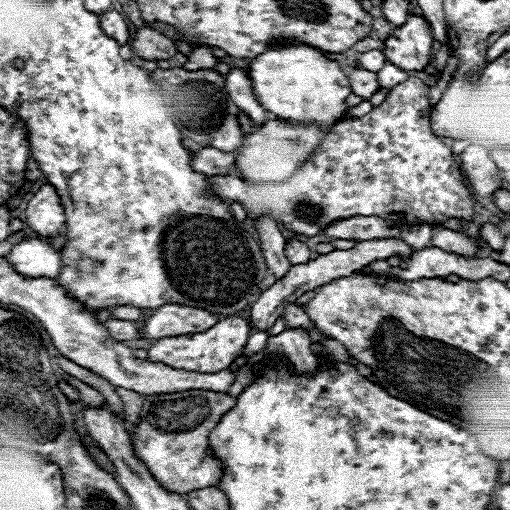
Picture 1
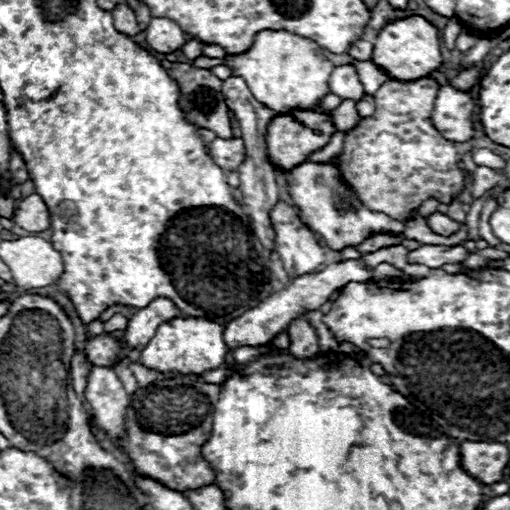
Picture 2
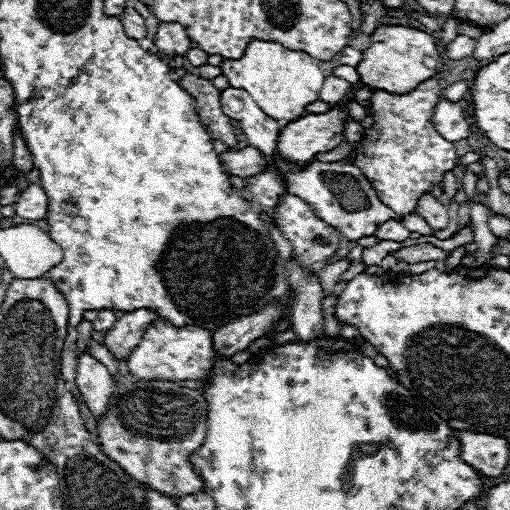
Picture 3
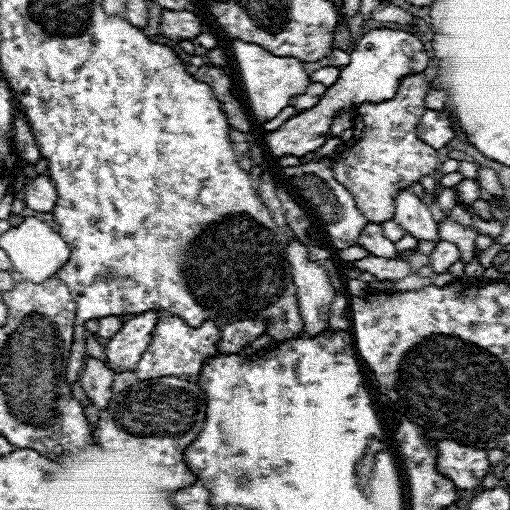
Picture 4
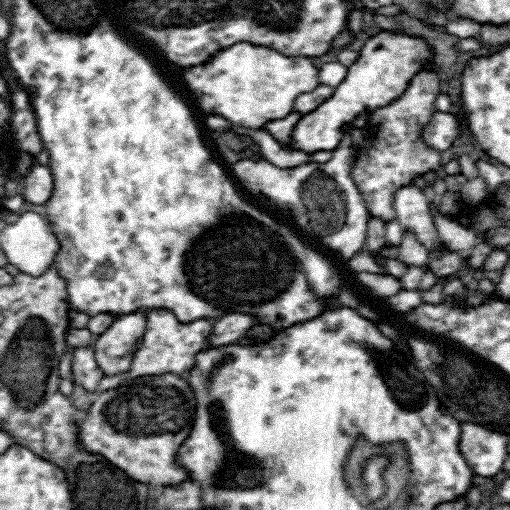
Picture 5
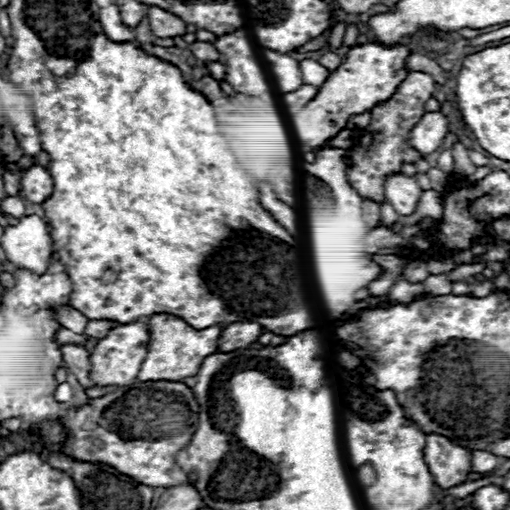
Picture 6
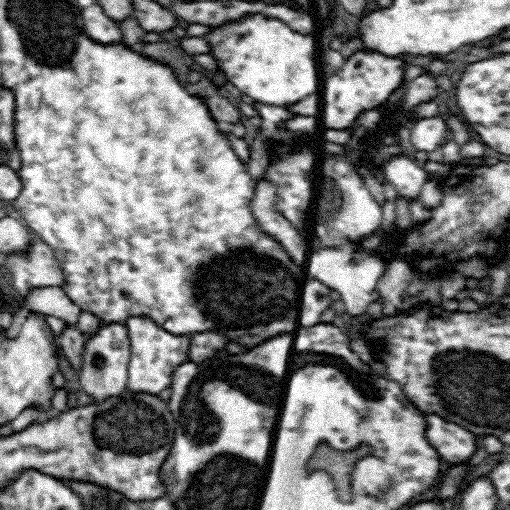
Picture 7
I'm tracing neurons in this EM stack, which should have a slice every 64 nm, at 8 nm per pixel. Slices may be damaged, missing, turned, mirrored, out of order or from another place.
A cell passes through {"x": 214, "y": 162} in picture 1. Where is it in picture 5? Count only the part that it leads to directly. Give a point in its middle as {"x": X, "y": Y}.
{"x": 330, "y": 212}

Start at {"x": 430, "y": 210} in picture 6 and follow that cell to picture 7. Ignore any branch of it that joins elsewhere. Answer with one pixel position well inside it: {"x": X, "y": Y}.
{"x": 431, "y": 194}

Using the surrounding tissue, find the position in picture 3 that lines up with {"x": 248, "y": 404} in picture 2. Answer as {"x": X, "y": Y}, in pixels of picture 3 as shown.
{"x": 247, "y": 411}

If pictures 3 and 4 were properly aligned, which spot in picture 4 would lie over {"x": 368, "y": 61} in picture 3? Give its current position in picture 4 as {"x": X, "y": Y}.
{"x": 357, "y": 64}

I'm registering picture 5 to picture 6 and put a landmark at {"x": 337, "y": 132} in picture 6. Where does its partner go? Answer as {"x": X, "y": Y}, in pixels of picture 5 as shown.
{"x": 351, "y": 131}

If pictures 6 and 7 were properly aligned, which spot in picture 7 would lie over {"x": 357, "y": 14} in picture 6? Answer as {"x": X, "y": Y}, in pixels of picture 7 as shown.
{"x": 359, "y": 12}

